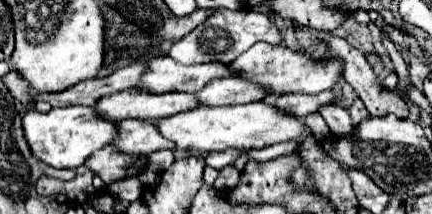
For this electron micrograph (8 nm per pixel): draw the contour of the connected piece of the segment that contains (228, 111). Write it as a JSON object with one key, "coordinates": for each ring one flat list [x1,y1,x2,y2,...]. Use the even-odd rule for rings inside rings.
{"coordinates":[[253,101,245,105,229,105,229,107,205,107,197,105,189,111,181,111,173,117,165,117,159,121,153,121,157,125,159,133,175,143,175,151,183,153,211,153,211,151,225,151,229,147,233,149,261,149,273,143,295,139,305,131,305,125,275,109,273,105,267,105,263,101]]}

